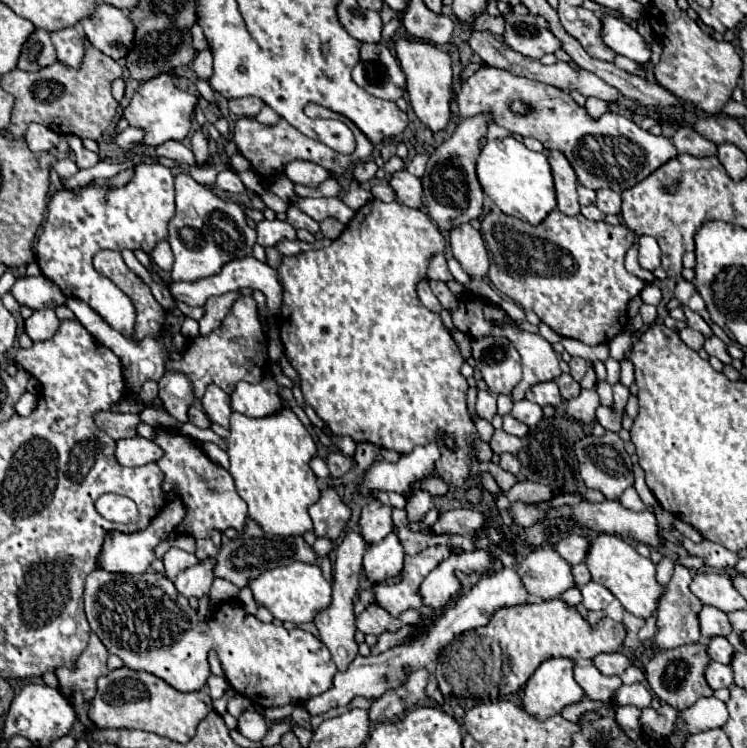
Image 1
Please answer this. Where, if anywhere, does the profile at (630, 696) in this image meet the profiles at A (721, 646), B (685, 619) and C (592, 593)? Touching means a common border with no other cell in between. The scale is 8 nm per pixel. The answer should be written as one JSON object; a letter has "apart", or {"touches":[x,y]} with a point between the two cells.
{"A":"apart","B":"apart","C":"apart"}

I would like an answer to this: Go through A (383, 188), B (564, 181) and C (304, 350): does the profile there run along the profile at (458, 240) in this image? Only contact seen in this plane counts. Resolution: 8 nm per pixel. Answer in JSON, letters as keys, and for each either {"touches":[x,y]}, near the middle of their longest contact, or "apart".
{"A":"apart","B":"apart","C":{"touches":[446,242]}}

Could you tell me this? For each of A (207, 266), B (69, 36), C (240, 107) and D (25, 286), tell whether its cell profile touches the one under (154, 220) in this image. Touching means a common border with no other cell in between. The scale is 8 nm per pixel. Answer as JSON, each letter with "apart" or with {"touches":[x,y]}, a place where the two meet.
{"A":{"touches":[174,207]},"B":"apart","C":"apart","D":{"touches":[55,284]}}

